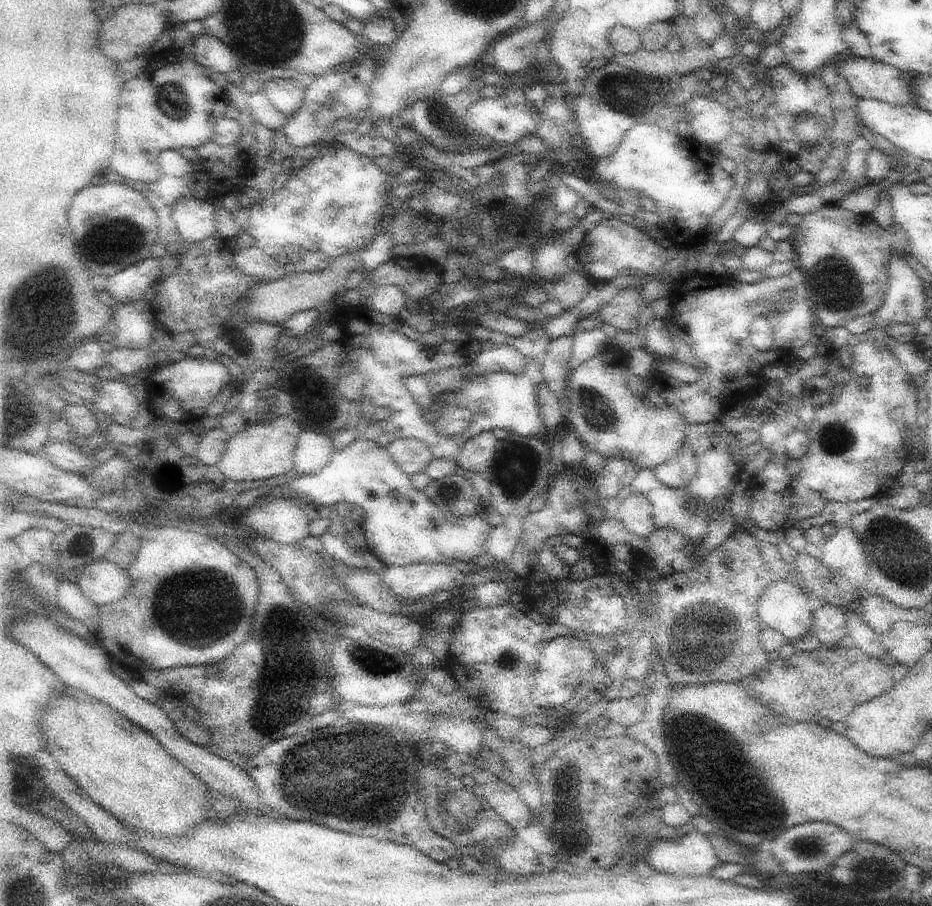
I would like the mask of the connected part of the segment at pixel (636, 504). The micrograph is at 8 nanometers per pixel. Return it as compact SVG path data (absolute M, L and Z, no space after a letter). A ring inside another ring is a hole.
M625 492L626 500L622 502L618 516L626 530L636 536L648 538L656 530L652 503L640 493Z

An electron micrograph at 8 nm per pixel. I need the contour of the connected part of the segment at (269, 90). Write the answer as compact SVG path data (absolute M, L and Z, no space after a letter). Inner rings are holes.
M270 78L261 85L261 90L268 100L289 119L304 100L306 84L298 79Z

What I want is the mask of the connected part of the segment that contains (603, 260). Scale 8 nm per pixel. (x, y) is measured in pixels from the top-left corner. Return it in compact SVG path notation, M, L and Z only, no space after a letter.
M613 216L610 219L603 219L597 228L586 232L573 257L581 262L592 280L609 281L622 272L636 272L652 279L652 276L668 262L671 255L671 251L662 247L627 219Z

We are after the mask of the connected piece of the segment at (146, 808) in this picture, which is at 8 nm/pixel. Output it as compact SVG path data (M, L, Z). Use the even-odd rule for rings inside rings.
M70 688L64 692L64 696L60 696L56 702L52 702L44 714L44 722L42 722L42 730L44 730L44 738L46 738L46 750L54 756L54 760L60 764L60 768L64 770L70 778L76 781L88 796L106 812L109 812L116 820L119 820L124 827L136 827L138 830L154 833L157 837L170 837L171 839L179 839L180 837L190 836L195 829L204 820L210 819L205 813L204 805L207 804L206 786L195 775L190 772L181 762L178 762L147 730L132 722L127 716L121 712L114 710L112 706L83 693L80 689Z

